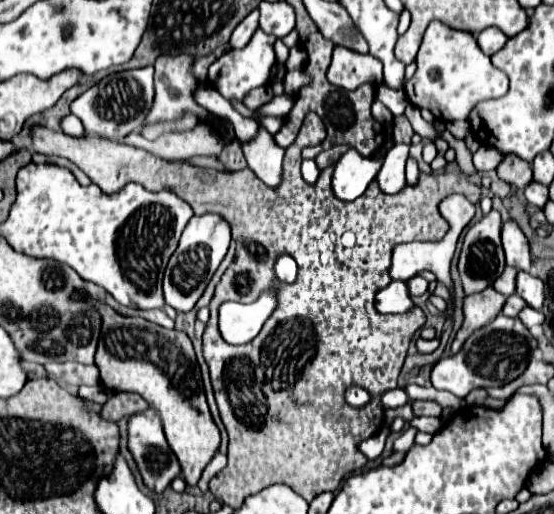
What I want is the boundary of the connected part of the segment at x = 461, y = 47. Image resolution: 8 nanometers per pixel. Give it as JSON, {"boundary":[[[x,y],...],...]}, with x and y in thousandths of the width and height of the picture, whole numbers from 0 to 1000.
{"boundary":[[[785,39],[771,51],[760,93],[749,113],[753,136],[735,167],[735,191],[753,210],[774,210],[785,230],[843,233],[854,206],[868,195],[904,191],[919,175],[919,152],[901,132],[894,132],[875,109],[850,62],[810,54],[807,47]]]}

